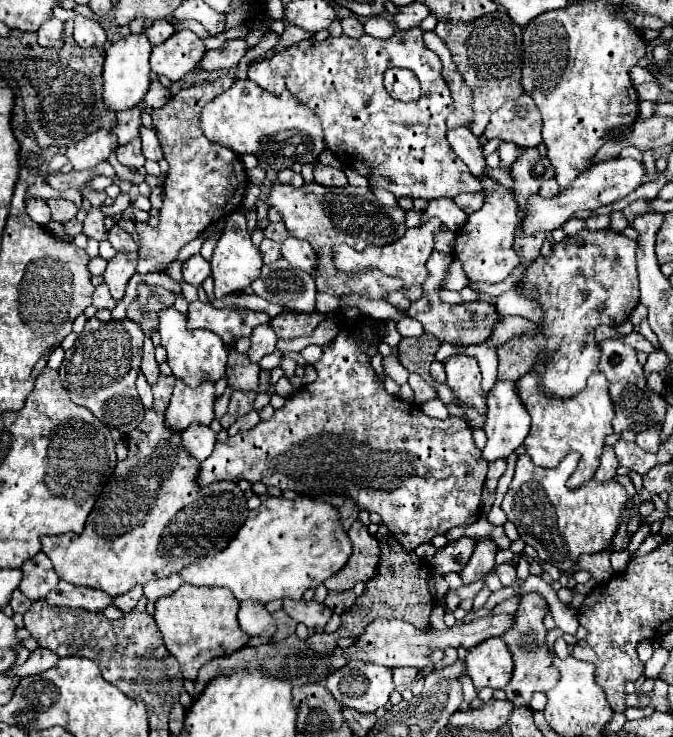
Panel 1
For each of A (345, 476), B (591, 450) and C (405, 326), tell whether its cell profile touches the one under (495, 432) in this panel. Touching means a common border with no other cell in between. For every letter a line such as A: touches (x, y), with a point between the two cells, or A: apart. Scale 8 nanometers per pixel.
A: touches (482, 459)
B: touches (525, 409)
C: apart

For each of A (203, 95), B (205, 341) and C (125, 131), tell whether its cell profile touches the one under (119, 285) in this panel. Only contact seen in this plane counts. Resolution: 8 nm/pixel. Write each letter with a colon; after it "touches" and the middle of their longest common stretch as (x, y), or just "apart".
A: touches (137, 262)
B: apart
C: apart

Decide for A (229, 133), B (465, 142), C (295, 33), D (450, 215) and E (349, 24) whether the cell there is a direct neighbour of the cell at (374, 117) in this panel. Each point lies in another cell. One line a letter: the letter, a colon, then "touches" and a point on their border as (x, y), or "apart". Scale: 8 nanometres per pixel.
A: touches (297, 101)
B: touches (459, 157)
C: touches (295, 43)
D: touches (440, 197)
E: touches (353, 37)

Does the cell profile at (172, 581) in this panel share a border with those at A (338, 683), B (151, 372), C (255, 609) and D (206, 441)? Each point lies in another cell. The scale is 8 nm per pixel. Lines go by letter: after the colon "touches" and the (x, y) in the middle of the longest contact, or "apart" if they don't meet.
A: apart
B: apart
C: apart
D: apart

